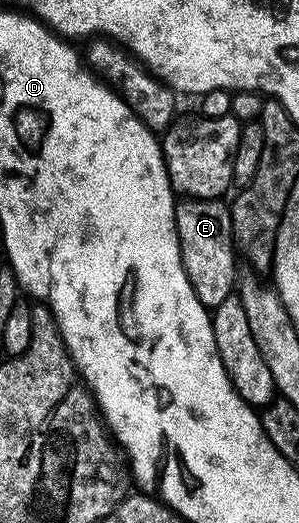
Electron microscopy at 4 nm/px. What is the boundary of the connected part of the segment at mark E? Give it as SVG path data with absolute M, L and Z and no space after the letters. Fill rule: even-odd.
M188 197L182 198L175 207L179 253L183 261L183 269L187 273L187 281L191 281L191 289L195 289L195 297L199 297L202 305L210 309L227 301L227 297L234 294L239 282L239 274L237 275L239 252L233 241L233 218L229 209L230 204L221 199L190 199Z

